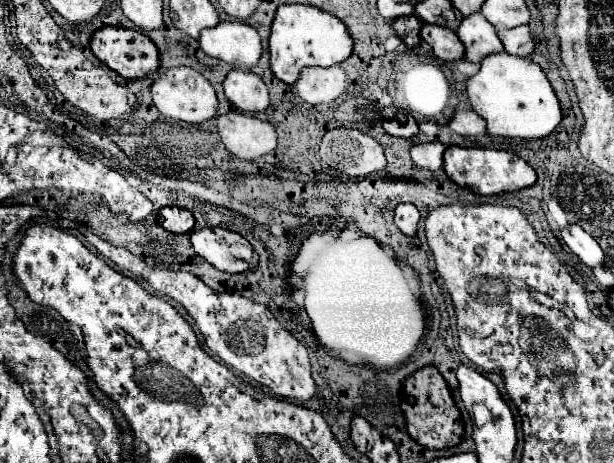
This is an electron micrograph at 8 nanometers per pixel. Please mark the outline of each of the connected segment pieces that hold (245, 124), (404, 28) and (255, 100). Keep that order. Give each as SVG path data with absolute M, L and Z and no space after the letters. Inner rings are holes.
M228 112L216 118L226 150L242 160L256 160L276 148L276 130L256 116Z
M410 14L410 16L400 16L398 20L392 20L390 24L392 24L394 32L400 36L400 40L402 40L408 48L418 46L422 22L420 22L414 14Z
M242 70L228 72L224 80L224 92L226 92L226 98L238 110L248 112L248 114L262 112L270 104L266 84L262 82L260 76L252 72L242 72Z

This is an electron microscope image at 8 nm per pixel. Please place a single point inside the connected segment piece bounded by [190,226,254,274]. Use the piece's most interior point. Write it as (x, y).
(213, 244)

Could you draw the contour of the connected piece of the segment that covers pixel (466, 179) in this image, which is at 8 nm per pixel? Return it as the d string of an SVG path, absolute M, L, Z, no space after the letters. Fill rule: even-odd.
M448 146L444 150L444 172L446 176L462 188L478 192L482 196L514 192L528 188L536 182L536 172L516 154L506 150L488 150L488 148L462 148L462 146Z

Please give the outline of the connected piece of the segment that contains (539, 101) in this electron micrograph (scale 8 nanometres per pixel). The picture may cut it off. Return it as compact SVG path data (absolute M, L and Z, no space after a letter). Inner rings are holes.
M506 52L490 54L480 62L480 70L468 78L466 94L472 104L472 110L486 120L486 132L492 136L506 136L506 138L544 138L548 136L562 120L560 102L538 64L530 58L516 58Z

